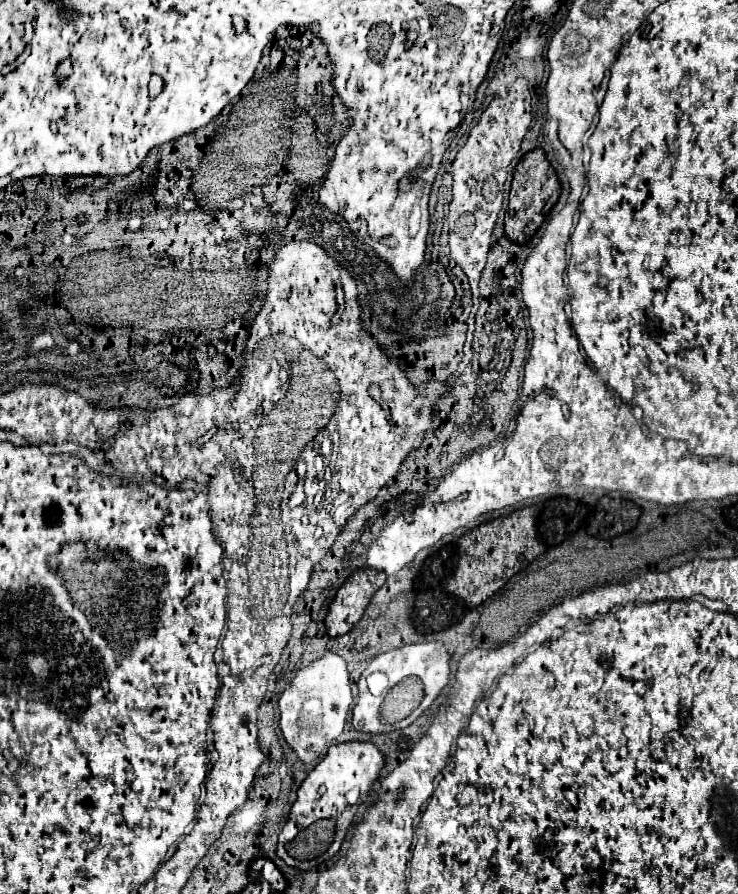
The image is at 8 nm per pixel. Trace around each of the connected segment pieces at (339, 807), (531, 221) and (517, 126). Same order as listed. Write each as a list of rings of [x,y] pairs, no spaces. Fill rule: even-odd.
[[[347,742],[347,744],[339,744],[339,746],[331,746],[327,756],[309,772],[309,776],[305,778],[305,782],[301,784],[299,792],[297,792],[297,800],[291,808],[291,814],[289,814],[289,820],[287,824],[283,826],[281,834],[279,834],[279,842],[277,842],[277,856],[285,860],[287,866],[291,868],[297,868],[297,870],[311,870],[315,868],[317,864],[325,862],[327,858],[335,856],[341,848],[341,838],[345,836],[347,832],[347,826],[351,822],[351,818],[355,816],[355,808],[349,808],[347,806],[347,790],[351,788],[359,788],[361,790],[361,798],[367,796],[371,784],[375,782],[375,778],[379,778],[379,770],[383,768],[383,754],[377,750],[375,744],[367,744],[367,742]],[[321,818],[333,818],[335,820],[335,838],[333,838],[333,844],[329,846],[329,850],[311,860],[311,862],[301,862],[301,860],[295,860],[291,858],[287,852],[285,852],[285,842],[293,840],[293,836],[299,832],[299,830],[305,830],[309,828],[313,822],[321,820]]]
[[[535,148],[533,152],[527,152],[521,162],[515,168],[513,184],[511,184],[511,198],[509,198],[509,210],[505,216],[505,234],[515,244],[527,244],[533,234],[539,230],[551,208],[557,204],[561,196],[561,184],[553,170],[553,166],[547,162],[545,152],[541,148]]]
[[[517,78],[509,88],[511,96],[495,98],[483,112],[479,124],[471,130],[465,146],[453,162],[453,200],[449,204],[449,246],[453,260],[469,278],[473,302],[477,308],[479,278],[491,248],[491,234],[503,202],[503,184],[507,168],[521,148],[521,140],[531,124],[531,94],[525,78]]]

